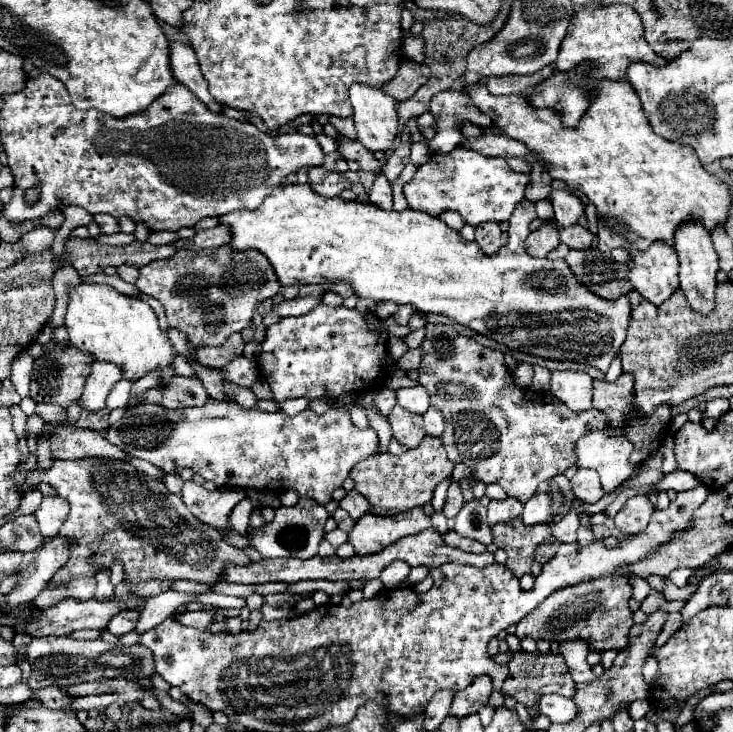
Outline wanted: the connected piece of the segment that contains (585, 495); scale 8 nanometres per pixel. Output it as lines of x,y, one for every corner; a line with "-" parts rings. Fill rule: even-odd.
581,467
577,469
575,477
571,479
571,491
577,499
581,499
585,503
597,503
605,495
597,473
593,473
593,469
581,469

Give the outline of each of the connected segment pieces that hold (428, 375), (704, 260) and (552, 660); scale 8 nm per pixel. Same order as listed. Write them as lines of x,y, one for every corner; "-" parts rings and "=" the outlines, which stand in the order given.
425,323
425,341
421,343
423,359
419,367
419,383
429,391
431,405
439,409
445,417
445,431
441,435
447,457
453,463
465,463
473,469
475,477
483,483
501,485
507,495
517,499
529,499
539,483
553,479
555,475
565,473
567,467
575,465
573,445
579,437
593,429
605,429
607,419
599,409
587,411
571,411
557,401
550,392
542,392
533,400
525,391
521,391
509,377
509,369
503,361
503,353
497,349
489,349
477,343
473,337
465,337
457,333
451,325
443,323
=
685,221
677,227
675,231
675,249
679,253
679,279
681,279
681,289
689,299
689,305
697,313
709,313
713,309
713,293
715,293
715,273
717,273
717,253
713,249
713,241
709,231
701,221
=
515,651
511,653
511,661
509,661
509,679
505,679
501,691
505,695
515,697
519,703
527,705
527,709
531,713
535,713
535,695
537,693
557,693
563,695
567,699
575,697
577,693
577,685
569,673
569,667
563,659
561,653
527,653
527,651

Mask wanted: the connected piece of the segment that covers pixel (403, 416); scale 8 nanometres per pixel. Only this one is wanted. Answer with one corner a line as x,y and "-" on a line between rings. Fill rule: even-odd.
395,405
395,409
391,409
391,413
387,415
387,421
393,429
393,437
405,447
417,447
425,435
423,417
417,413
411,413
399,405

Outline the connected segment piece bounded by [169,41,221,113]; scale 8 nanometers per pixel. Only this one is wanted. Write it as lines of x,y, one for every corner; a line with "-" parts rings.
171,41
169,43
169,63
171,63
173,77
179,83
189,87
195,93
195,97
199,101
203,101
211,111
215,111
215,113
221,111
221,105
209,95
209,89
205,85
205,79
201,77
199,65
197,65
197,57
189,45
185,45
181,41

